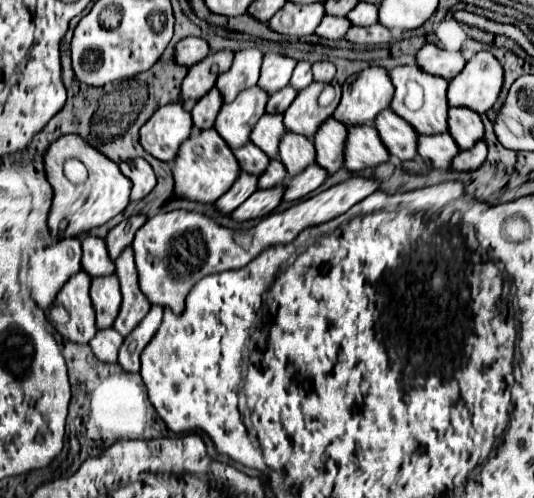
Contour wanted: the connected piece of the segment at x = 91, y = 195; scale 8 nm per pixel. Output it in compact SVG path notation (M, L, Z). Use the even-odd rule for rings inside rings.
M64 134L56 142L52 142L50 148L46 150L44 164L46 164L48 182L54 190L48 226L56 238L78 236L84 230L102 226L104 222L108 222L110 218L120 214L130 202L128 200L130 182L128 182L128 178L124 178L124 174L120 174L118 164L112 162L110 158L104 158L104 154L100 154L100 150L96 150L94 146L88 146L88 142L84 142L84 138L78 134ZM68 158L78 158L88 168L88 180L84 184L70 186L70 182L66 182L66 178L62 174L62 164Z

